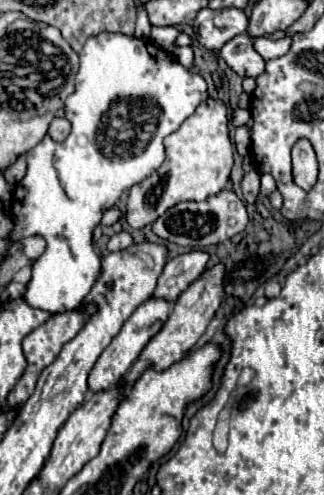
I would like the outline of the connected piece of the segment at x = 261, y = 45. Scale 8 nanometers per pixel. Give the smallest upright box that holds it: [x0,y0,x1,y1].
[254,38,290,60]

